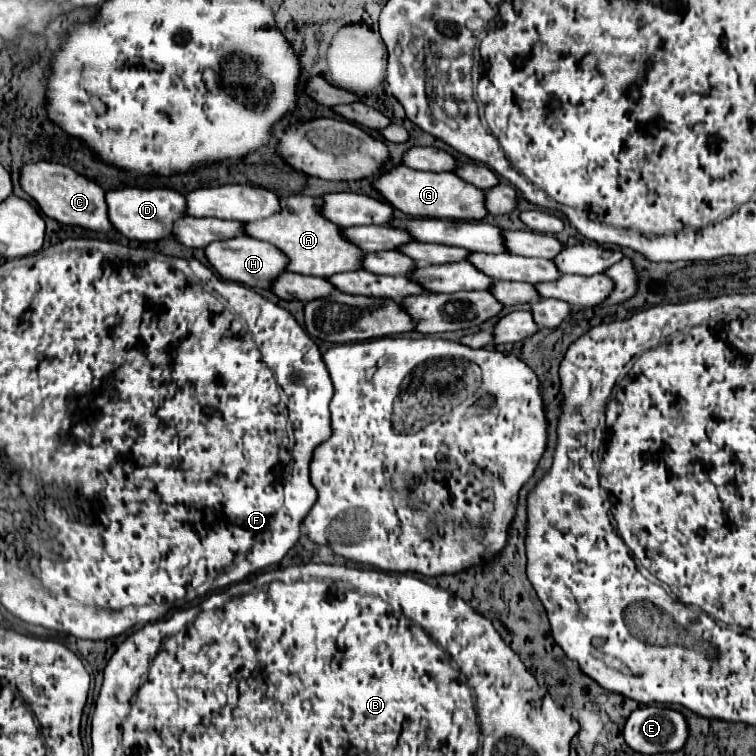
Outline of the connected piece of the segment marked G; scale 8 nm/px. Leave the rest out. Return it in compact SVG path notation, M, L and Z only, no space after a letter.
M407 166L393 168L375 180L375 188L385 200L413 218L447 218L447 220L483 220L489 212L485 208L485 192L469 182L459 180L453 172L419 172Z

